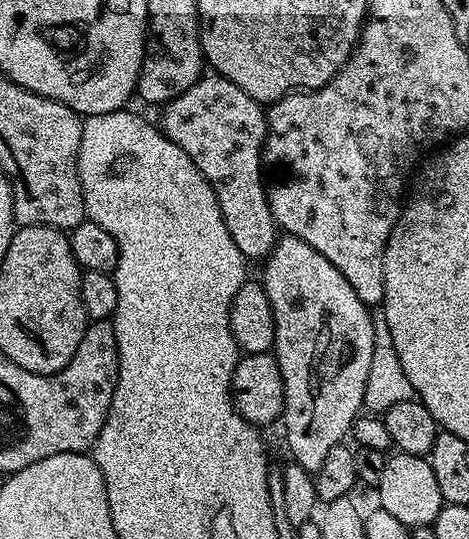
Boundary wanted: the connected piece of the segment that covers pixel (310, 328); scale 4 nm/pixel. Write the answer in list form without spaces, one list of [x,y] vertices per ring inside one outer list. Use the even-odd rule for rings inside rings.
[[[282,234],[276,245],[273,246],[273,252],[264,260],[263,266],[265,266],[263,286],[267,293],[267,301],[271,301],[271,313],[275,321],[275,341],[271,354],[277,358],[279,373],[283,377],[285,443],[289,446],[290,453],[293,454],[290,455],[292,462],[298,463],[300,467],[307,469],[310,473],[316,473],[319,465],[323,465],[323,457],[327,457],[327,453],[331,453],[331,449],[339,446],[344,440],[341,439],[344,435],[346,438],[352,432],[353,423],[362,414],[365,406],[367,373],[371,373],[371,353],[375,350],[375,329],[371,325],[370,308],[363,301],[359,301],[359,297],[355,297],[355,289],[351,289],[347,277],[343,277],[343,273],[339,273],[339,269],[335,269],[335,265],[331,265],[331,261],[327,261],[327,257],[323,257],[323,253],[311,249],[311,245],[307,245],[307,241],[294,235]]]

